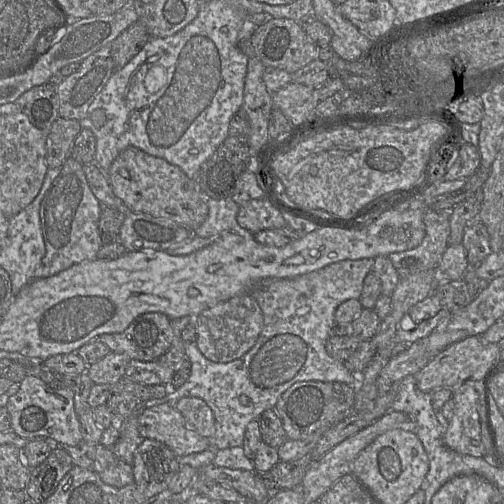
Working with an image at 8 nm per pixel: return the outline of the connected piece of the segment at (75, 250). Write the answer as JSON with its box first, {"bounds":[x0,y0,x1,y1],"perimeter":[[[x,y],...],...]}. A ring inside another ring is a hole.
{"bounds":[33,156,105,279],"perimeter":[[[70,156],[41,202],[40,223],[46,252],[33,279],[47,278],[75,264],[94,260],[105,243],[99,230],[102,205],[89,188],[84,167]]]}

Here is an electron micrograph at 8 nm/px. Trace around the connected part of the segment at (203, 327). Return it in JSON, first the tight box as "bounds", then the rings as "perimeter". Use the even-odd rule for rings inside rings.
{"bounds":[196,295,263,363],"perimeter":[[[238,295],[199,313],[196,329],[200,352],[212,362],[227,363],[242,357],[255,345],[263,329],[263,313],[253,296]]]}

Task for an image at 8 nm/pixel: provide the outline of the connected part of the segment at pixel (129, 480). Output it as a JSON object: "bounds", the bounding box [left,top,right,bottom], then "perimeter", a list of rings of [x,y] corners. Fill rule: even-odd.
{"bounds":[34,438,134,488],"perimeter":[[[34,438],[34,439],[43,439],[51,447],[51,449],[61,448],[65,450],[72,457],[74,465],[82,467],[82,468],[86,468],[88,470],[95,472],[96,474],[99,475],[99,477],[105,484],[113,486],[114,488],[124,487],[128,484],[132,484],[134,481],[132,465],[125,463],[123,460],[118,458],[110,448],[102,444],[89,444],[83,441],[77,446],[68,446],[65,444],[60,444],[52,438]]]}

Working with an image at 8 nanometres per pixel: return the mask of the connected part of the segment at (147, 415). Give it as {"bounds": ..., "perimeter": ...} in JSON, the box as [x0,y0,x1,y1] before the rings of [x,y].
{"bounds":[138,404,212,456],"perimeter":[[[149,404],[138,414],[139,434],[144,439],[152,439],[165,444],[176,456],[201,453],[212,447],[211,440],[200,436],[191,429],[182,414],[170,404]]]}

